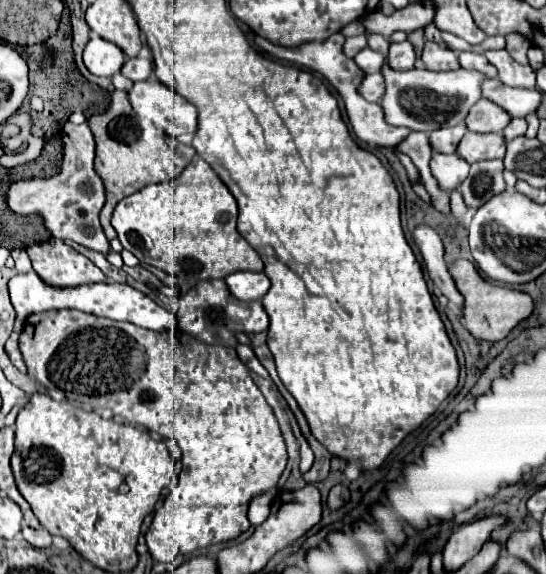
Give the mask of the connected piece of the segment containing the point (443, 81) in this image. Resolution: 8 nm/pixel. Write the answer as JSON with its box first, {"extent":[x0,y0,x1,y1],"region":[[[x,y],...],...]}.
{"extent":[379,59,485,131],"region":[[[385,59],[381,67],[381,75],[385,79],[385,93],[379,101],[379,107],[383,109],[385,121],[395,127],[407,127],[411,131],[435,131],[437,127],[451,127],[463,123],[469,107],[481,99],[481,81],[485,79],[477,71],[427,71],[417,69],[417,75],[411,71],[393,71]]]}

